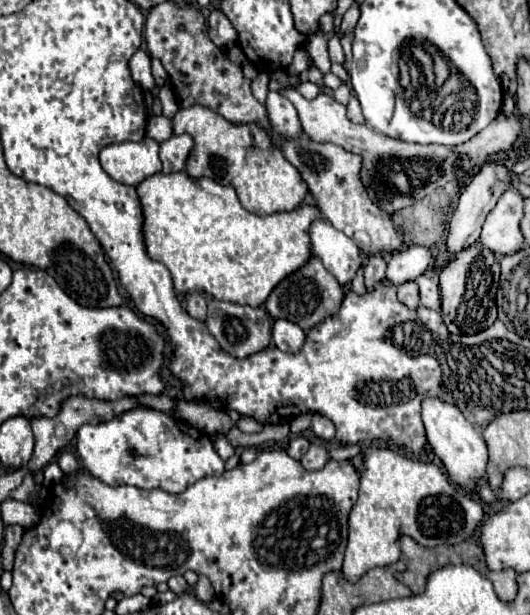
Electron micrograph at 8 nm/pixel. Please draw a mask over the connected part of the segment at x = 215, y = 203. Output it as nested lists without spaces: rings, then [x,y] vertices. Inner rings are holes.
[[[185,171],[169,175],[155,173],[143,179],[141,185],[137,185],[137,195],[143,209],[145,251],[153,261],[159,261],[169,269],[175,293],[179,297],[191,295],[195,291],[205,291],[213,299],[251,307],[261,307],[271,293],[271,287],[275,287],[275,283],[279,283],[283,275],[289,275],[291,271],[295,271],[295,267],[303,265],[303,259],[307,259],[307,251],[311,251],[307,231],[311,227],[311,219],[319,215],[319,209],[315,205],[309,205],[289,213],[259,217],[255,213],[249,213],[239,203],[233,187],[223,187],[207,177],[191,179]],[[207,191],[221,191],[221,195],[215,197]]]

